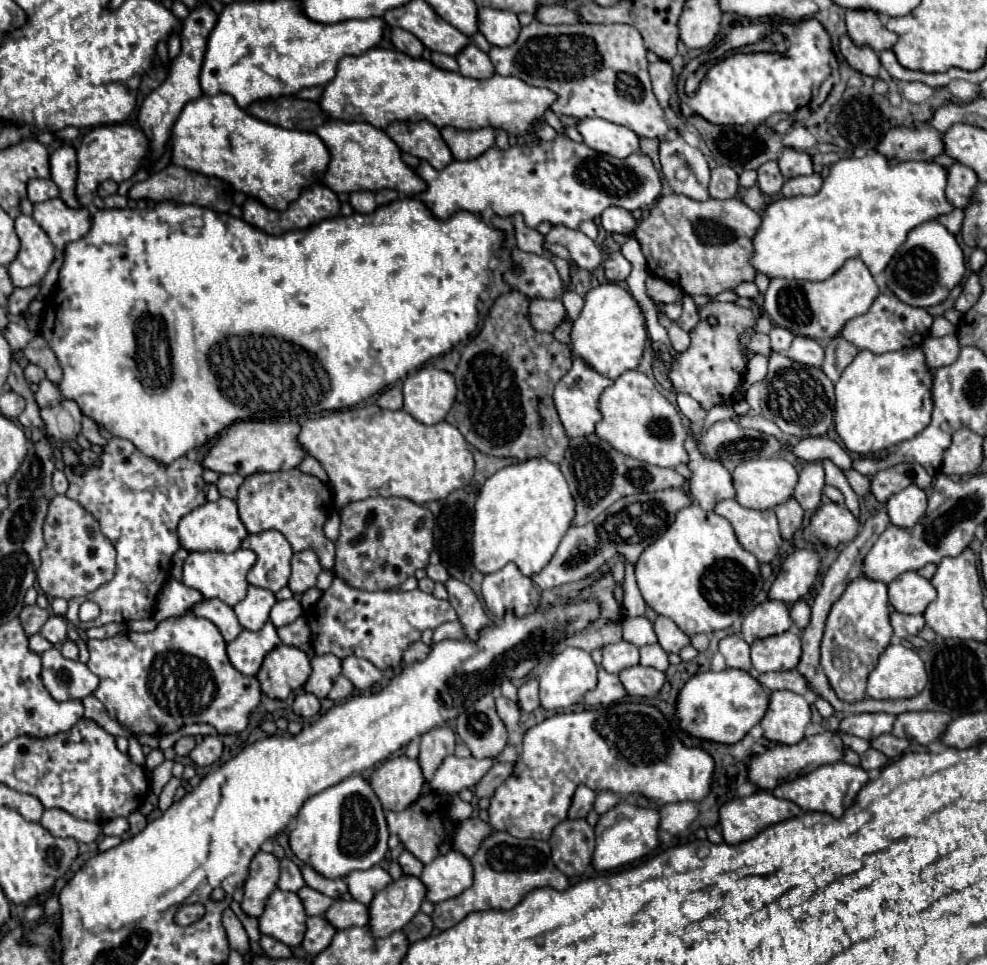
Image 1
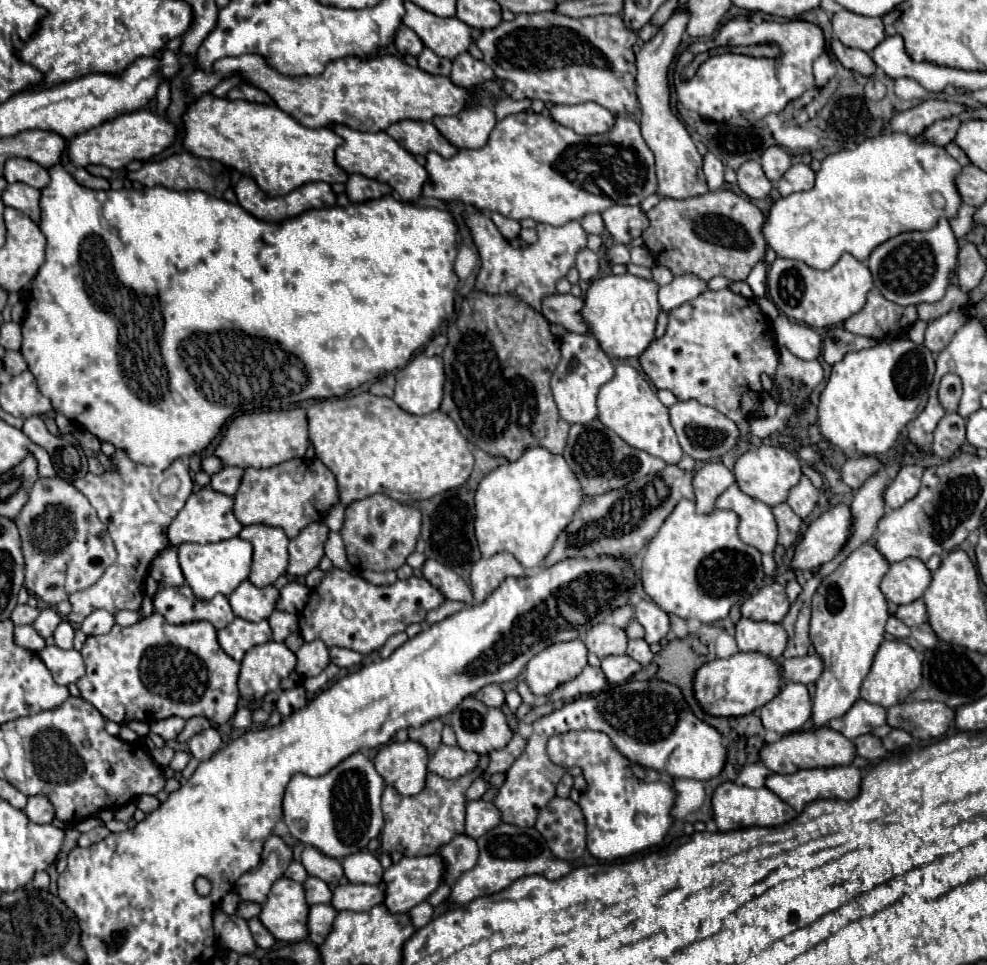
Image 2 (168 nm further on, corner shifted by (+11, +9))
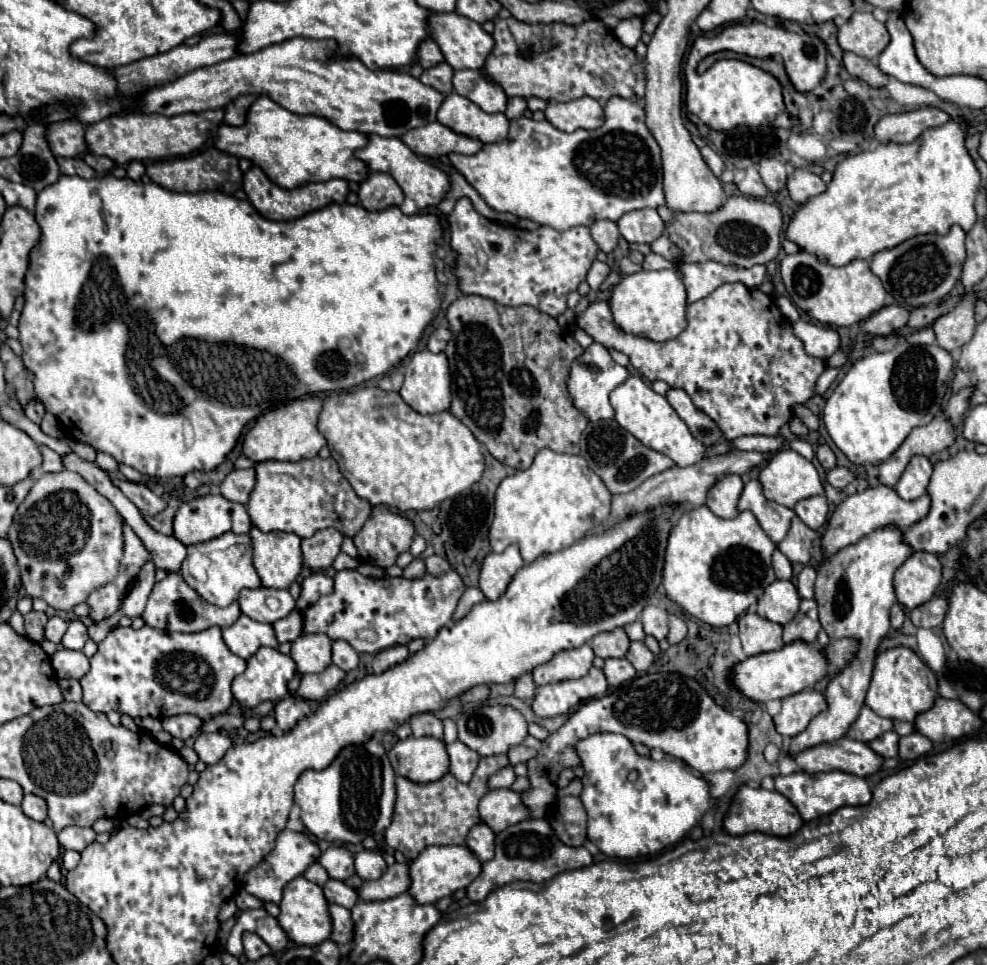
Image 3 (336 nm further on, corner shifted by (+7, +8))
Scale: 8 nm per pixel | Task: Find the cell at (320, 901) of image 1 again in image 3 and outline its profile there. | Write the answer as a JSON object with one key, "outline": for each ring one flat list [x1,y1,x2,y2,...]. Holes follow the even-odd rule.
{"outline":[[328,880,324,886,324,896,328,902,340,904,344,908,352,908,358,902,358,892,340,880]]}

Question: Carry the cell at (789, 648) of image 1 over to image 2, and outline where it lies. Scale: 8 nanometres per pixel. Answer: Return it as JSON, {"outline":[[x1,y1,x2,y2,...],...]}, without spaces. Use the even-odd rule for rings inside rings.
{"outline":[[740,619,736,623,736,641,738,641,738,649,744,653,756,651,774,661,780,661,788,637,780,623]]}

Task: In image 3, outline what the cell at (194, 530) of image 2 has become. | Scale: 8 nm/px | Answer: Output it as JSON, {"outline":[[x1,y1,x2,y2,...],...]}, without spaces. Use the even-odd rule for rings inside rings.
{"outline":[[206,494,190,502,184,502,174,514,174,538,178,538,186,546,212,540,224,532,246,534,250,528,252,528,252,522,250,522,246,508,242,504,222,498,222,494]]}

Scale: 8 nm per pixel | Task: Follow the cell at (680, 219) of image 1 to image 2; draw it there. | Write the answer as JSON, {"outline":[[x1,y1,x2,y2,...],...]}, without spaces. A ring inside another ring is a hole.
{"outline":[[708,191,688,199,662,197,646,215,650,225,642,233,644,245,654,261,668,267,674,277,694,273,702,281,710,281,716,275,730,281,746,281,766,249,760,233,764,223,762,211,732,191]]}

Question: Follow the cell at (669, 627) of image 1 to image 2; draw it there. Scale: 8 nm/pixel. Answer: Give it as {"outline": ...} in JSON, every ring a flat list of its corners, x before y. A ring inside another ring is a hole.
{"outline":[[640,601,634,607,634,617,642,623,642,627,646,629,646,643,658,643,662,637,666,637,668,629,670,629,670,619,668,615,652,601]]}

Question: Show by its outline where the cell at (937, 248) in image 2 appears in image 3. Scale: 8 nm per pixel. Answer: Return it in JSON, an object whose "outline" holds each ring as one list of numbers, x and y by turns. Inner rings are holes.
{"outline":[[954,226,946,236,940,234,914,236,896,248,878,252,872,258,870,268,882,280,886,292,902,306,916,308,940,302,952,290,952,286,958,282,962,274,962,264,966,260,964,240,966,234,960,226]]}

